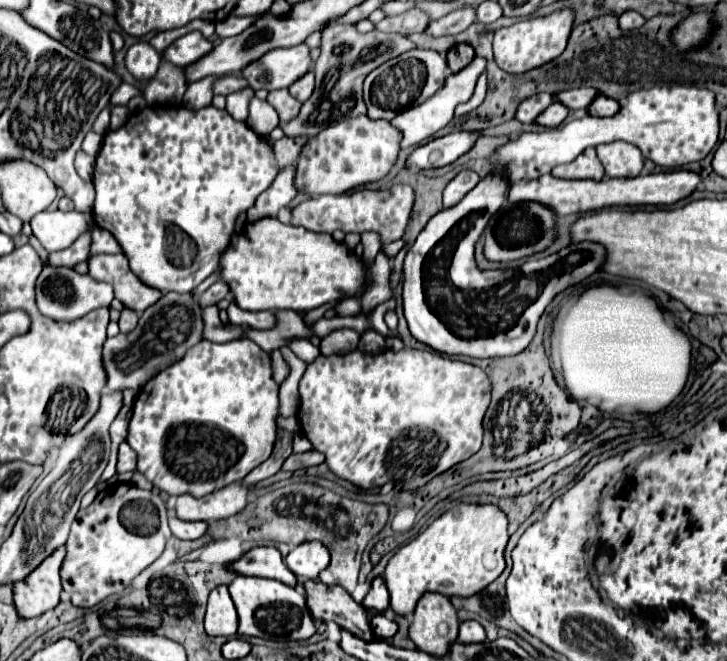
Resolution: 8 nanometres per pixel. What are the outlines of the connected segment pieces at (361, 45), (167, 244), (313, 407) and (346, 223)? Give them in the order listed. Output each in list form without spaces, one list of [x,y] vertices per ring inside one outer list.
[[[352,24],[326,28],[322,32],[320,56],[314,64],[316,88],[314,88],[312,96],[308,98],[308,102],[302,104],[300,114],[282,126],[284,134],[286,136],[316,136],[320,130],[324,130],[340,120],[366,112],[364,100],[360,96],[364,78],[374,68],[378,68],[380,64],[384,64],[386,60],[398,56],[400,52],[408,50],[408,48],[412,48],[412,44],[408,40],[394,36],[394,34],[382,34],[378,30],[360,34],[360,32],[356,32],[356,28]]]
[[[154,104],[154,106],[146,106],[144,110],[132,114],[128,118],[128,122],[118,128],[118,130],[110,130],[108,134],[104,134],[102,140],[102,148],[98,152],[96,158],[96,166],[94,166],[94,188],[96,188],[96,200],[94,200],[94,222],[112,232],[112,236],[116,236],[116,240],[122,246],[124,256],[128,256],[130,268],[132,272],[148,286],[158,288],[160,292],[192,292],[200,282],[204,282],[212,272],[218,270],[220,266],[220,258],[226,252],[232,234],[236,230],[236,220],[240,214],[244,214],[248,208],[252,208],[252,204],[256,202],[256,196],[260,196],[270,184],[272,180],[278,176],[278,168],[272,164],[274,160],[274,148],[272,142],[266,140],[264,136],[256,134],[246,122],[238,122],[234,120],[228,110],[218,110],[212,104],[200,110],[190,110],[182,104]]]
[[[402,348],[398,352],[392,352],[392,350],[384,350],[380,354],[366,354],[362,350],[350,350],[346,354],[332,354],[332,356],[318,356],[314,362],[306,364],[306,372],[300,380],[300,408],[298,408],[298,420],[300,420],[300,428],[302,428],[302,434],[312,442],[314,450],[322,452],[326,456],[326,464],[328,468],[344,478],[344,480],[350,480],[352,484],[368,490],[368,488],[376,488],[376,486],[384,486],[388,480],[402,480],[410,474],[410,480],[416,482],[416,488],[428,484],[434,476],[442,474],[444,470],[452,468],[454,464],[470,458],[474,452],[480,450],[482,446],[482,418],[484,418],[484,412],[488,408],[488,402],[490,402],[490,380],[488,376],[484,374],[484,370],[480,370],[478,366],[474,364],[468,364],[468,362],[462,362],[462,360],[454,360],[450,356],[444,356],[440,352],[434,352],[434,350],[418,350],[418,348]]]
[[[396,184],[384,192],[352,190],[342,196],[320,196],[314,200],[300,202],[292,210],[292,224],[312,232],[328,232],[328,234],[332,234],[334,230],[358,232],[358,234],[366,230],[374,230],[382,234],[382,242],[394,242],[402,236],[406,228],[412,202],[414,202],[414,190],[404,184]]]

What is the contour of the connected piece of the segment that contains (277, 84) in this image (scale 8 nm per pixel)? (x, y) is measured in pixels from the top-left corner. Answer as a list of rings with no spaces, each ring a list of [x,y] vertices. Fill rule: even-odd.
[[[306,44],[296,48],[276,48],[264,54],[256,64],[248,64],[242,76],[254,90],[280,90],[288,88],[296,78],[310,70],[310,50]]]

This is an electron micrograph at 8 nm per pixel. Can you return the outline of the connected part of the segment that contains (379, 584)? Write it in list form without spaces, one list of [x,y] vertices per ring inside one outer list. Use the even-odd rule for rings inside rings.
[[[376,576],[372,580],[372,588],[366,594],[366,598],[364,598],[362,604],[364,604],[364,608],[376,608],[378,612],[384,612],[388,608],[390,596],[388,596],[388,590],[386,590],[386,584],[384,584],[382,576]]]

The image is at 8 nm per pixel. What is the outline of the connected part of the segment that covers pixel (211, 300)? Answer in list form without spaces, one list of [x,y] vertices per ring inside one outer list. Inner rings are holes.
[[[218,280],[216,284],[212,284],[200,298],[200,306],[208,306],[208,304],[218,304],[222,298],[230,295],[228,286],[224,284],[224,280]]]

